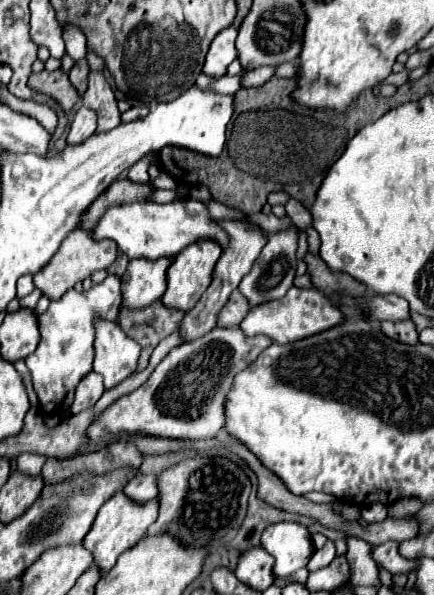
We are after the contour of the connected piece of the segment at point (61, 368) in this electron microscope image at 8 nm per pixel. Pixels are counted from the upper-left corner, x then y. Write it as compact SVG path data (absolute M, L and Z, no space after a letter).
M107 275L99 285L93 285L89 291L77 293L69 289L61 299L51 301L49 309L39 317L41 341L37 349L25 359L25 365L33 377L33 389L39 397L39 405L47 415L61 415L69 409L73 393L83 375L93 369L93 317L101 315L105 319L117 321L121 307L121 277Z

